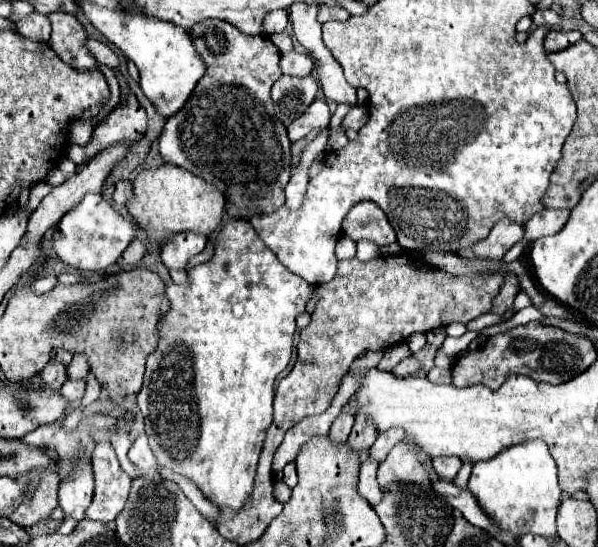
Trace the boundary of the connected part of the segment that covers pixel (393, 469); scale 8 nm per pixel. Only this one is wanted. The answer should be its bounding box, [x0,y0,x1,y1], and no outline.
[378,441,430,491]

